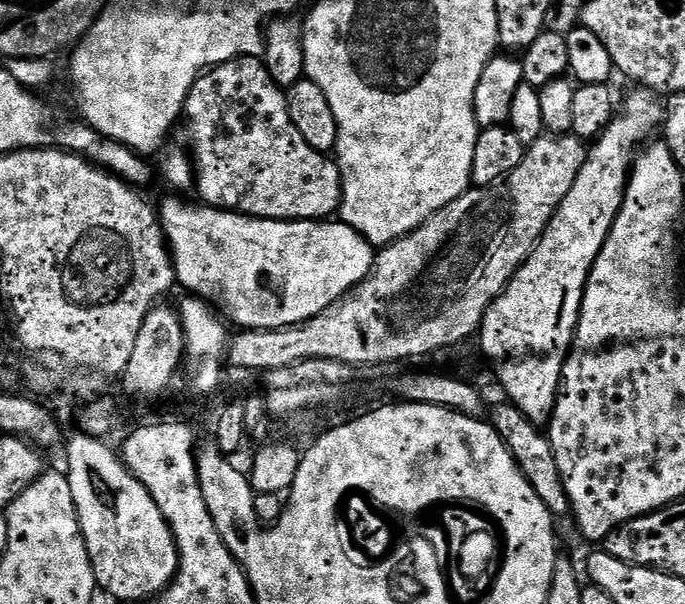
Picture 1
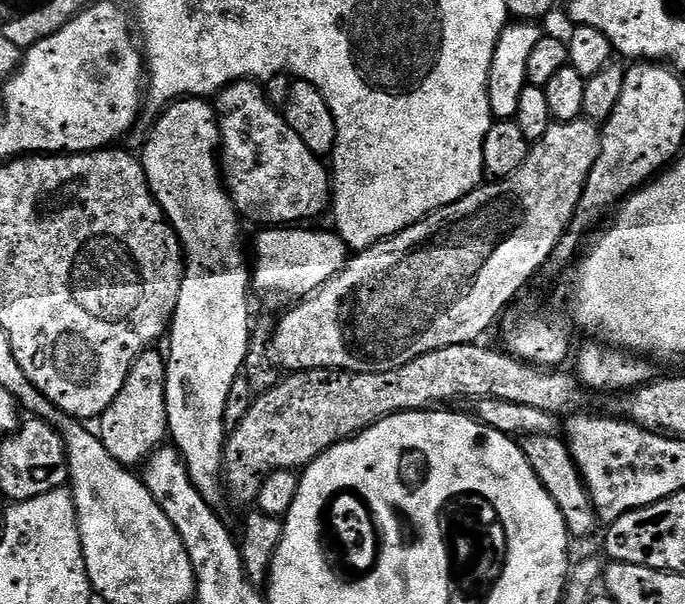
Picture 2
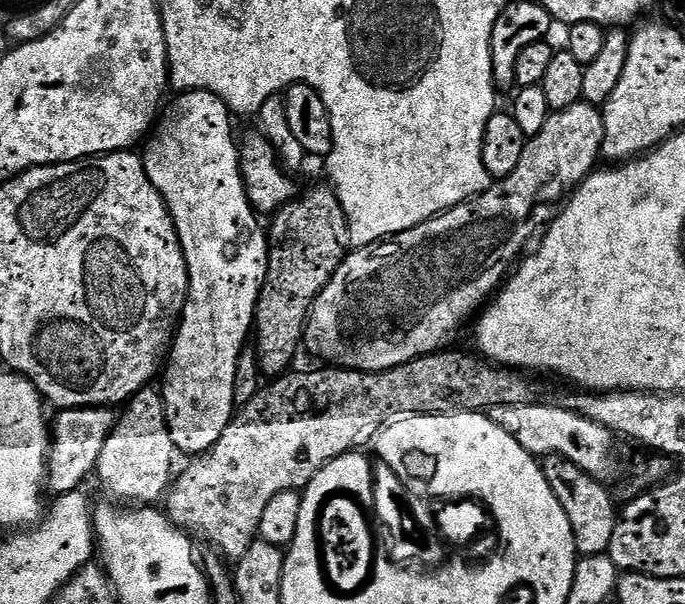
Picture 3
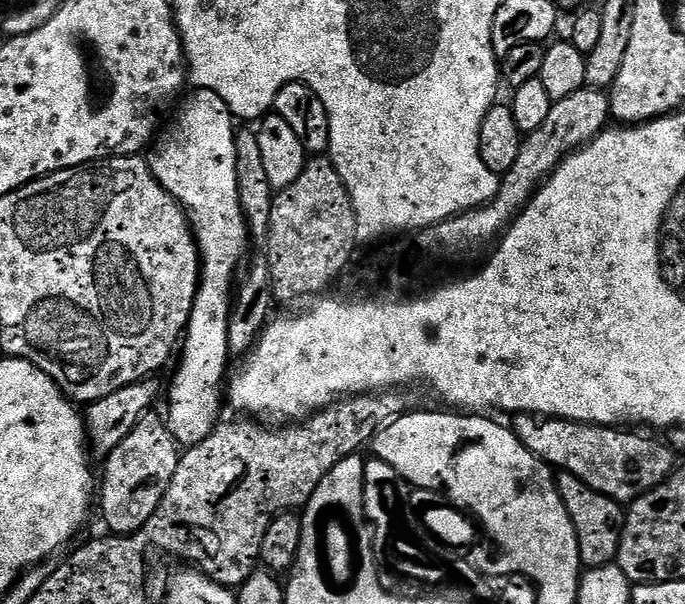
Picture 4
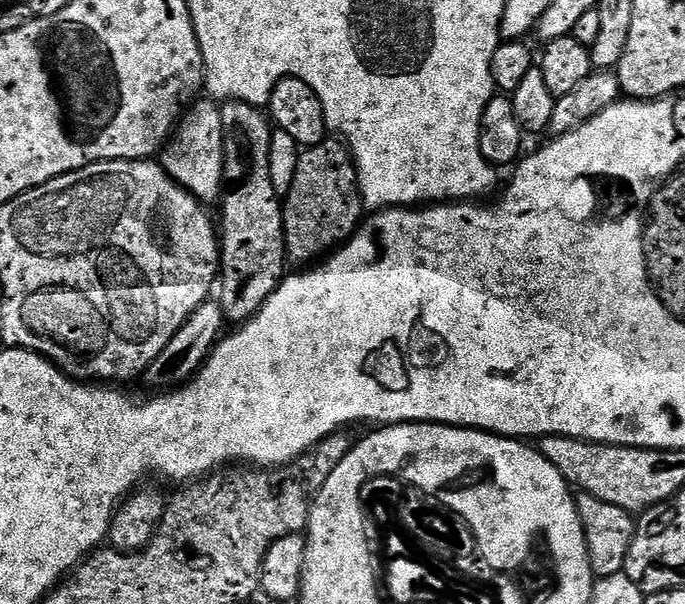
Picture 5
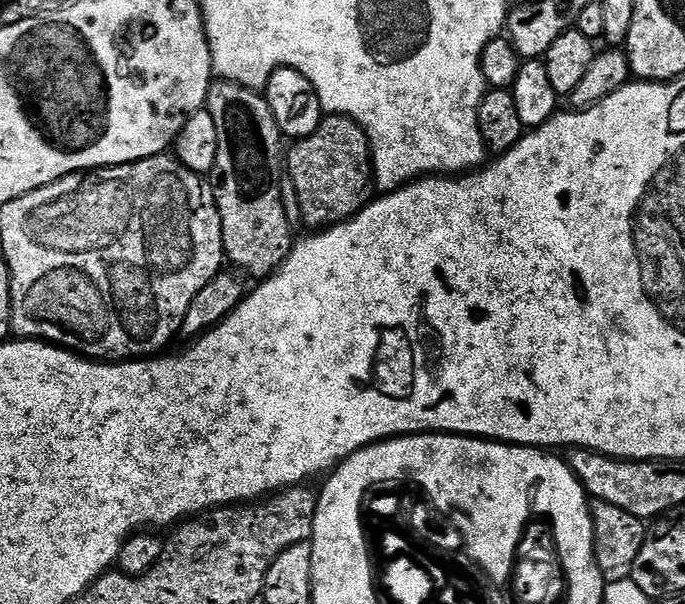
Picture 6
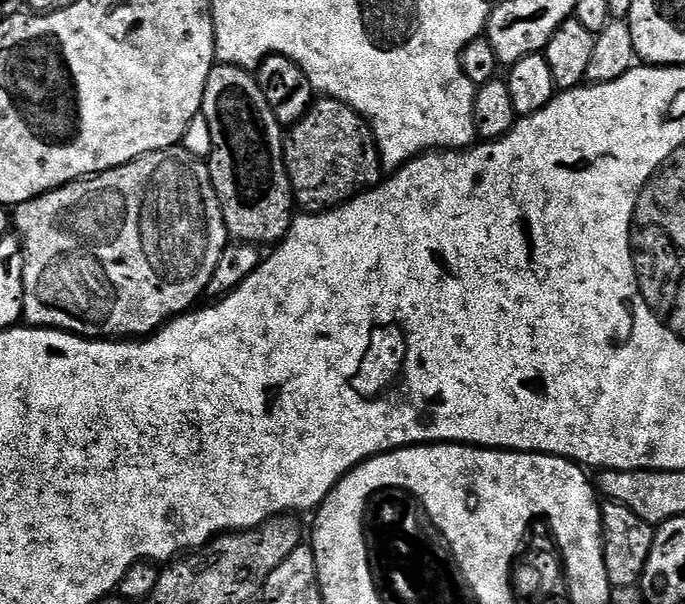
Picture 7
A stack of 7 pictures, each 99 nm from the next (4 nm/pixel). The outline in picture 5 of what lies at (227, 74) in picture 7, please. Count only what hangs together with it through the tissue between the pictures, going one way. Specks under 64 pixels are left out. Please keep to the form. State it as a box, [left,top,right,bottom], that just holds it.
[218,100,289,326]

